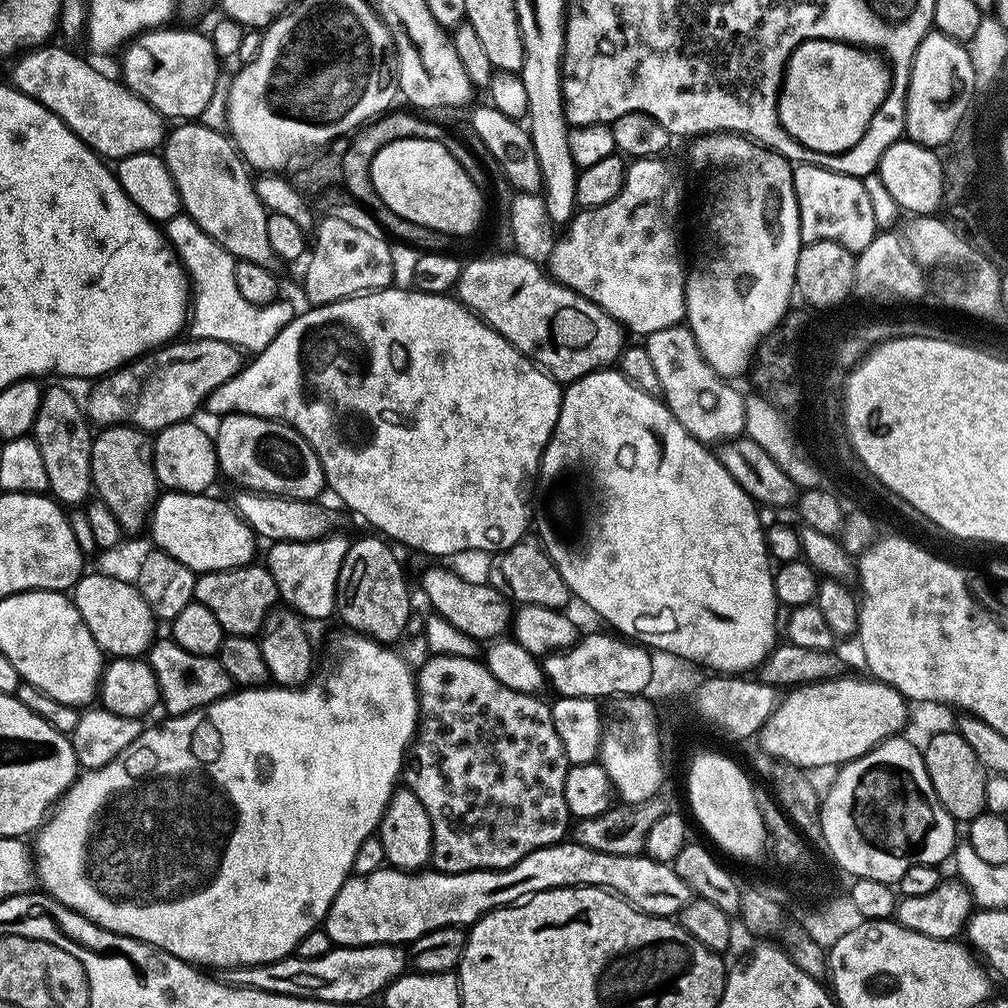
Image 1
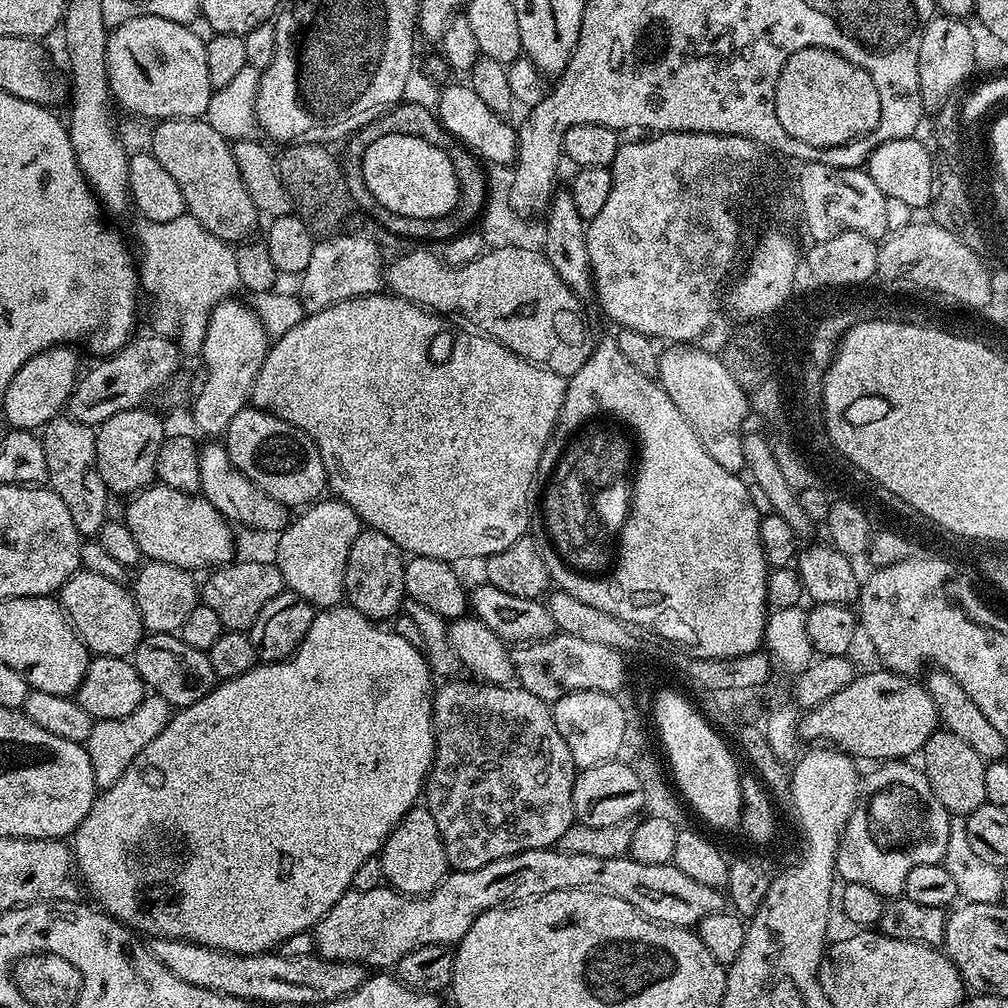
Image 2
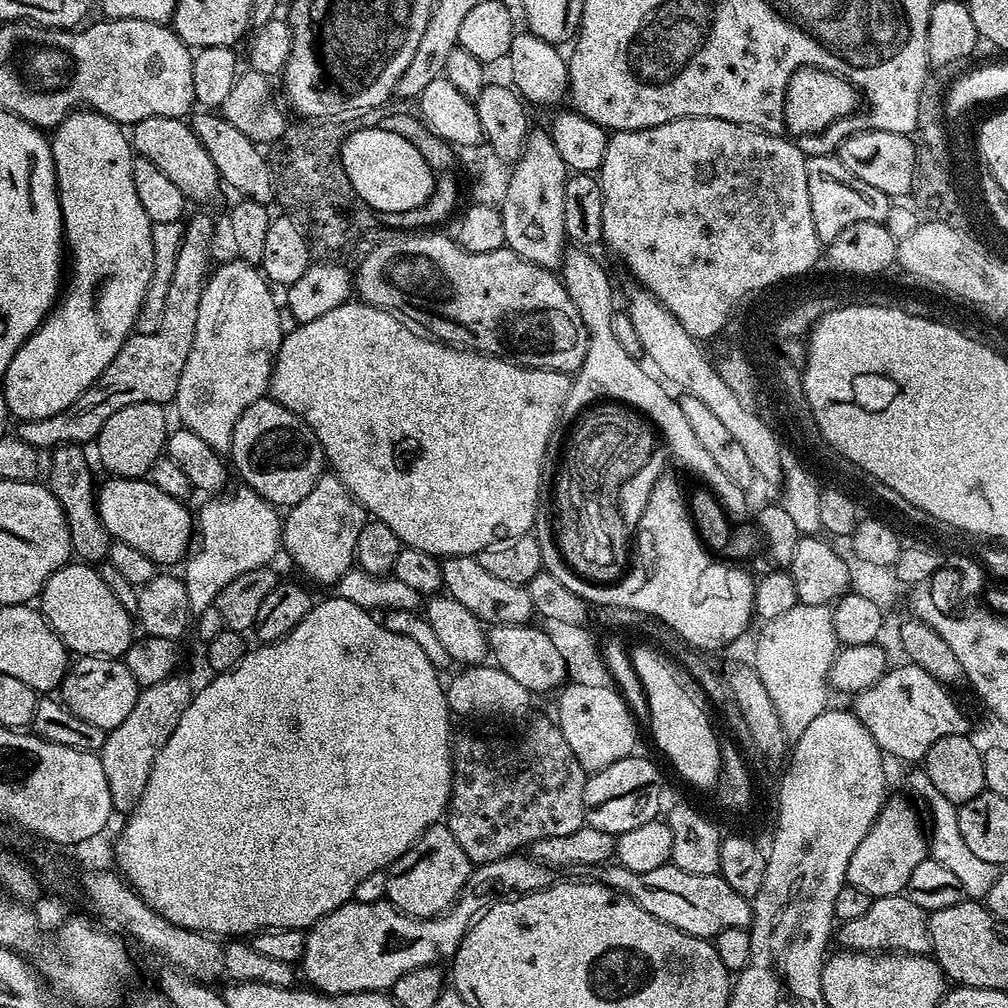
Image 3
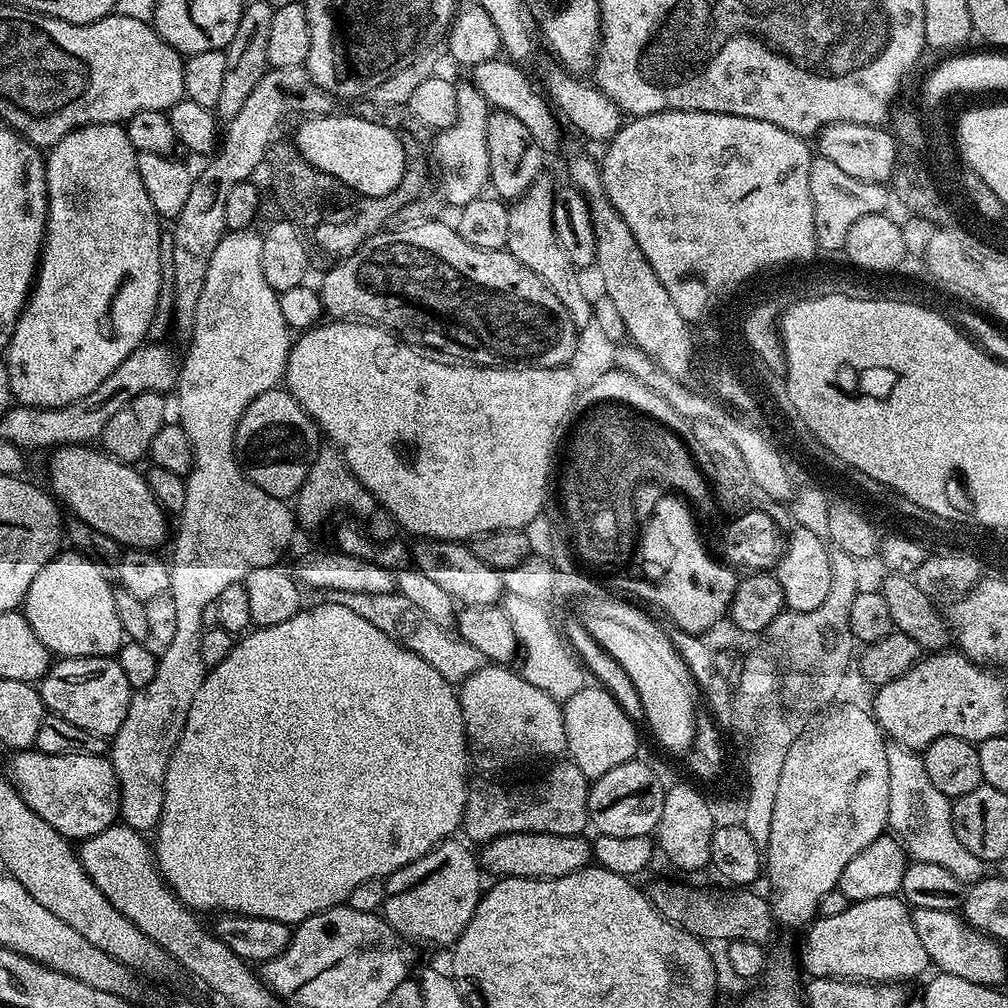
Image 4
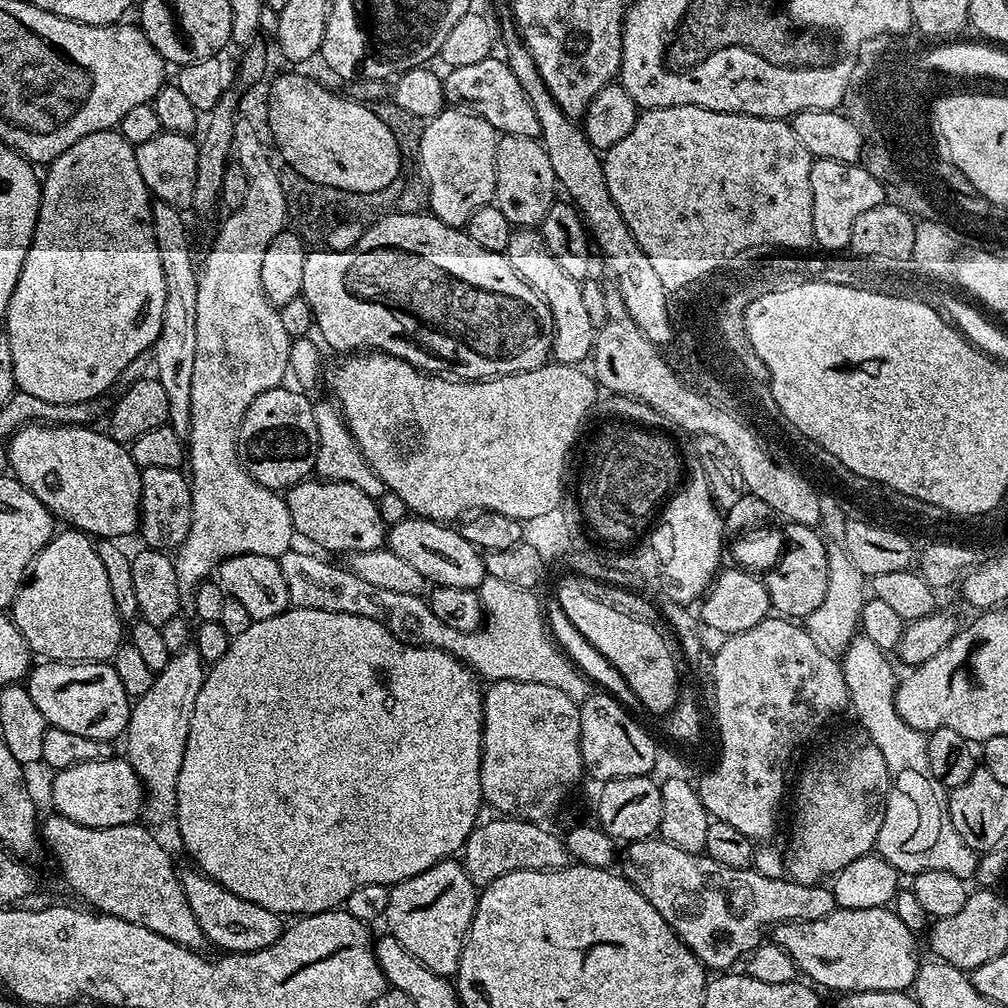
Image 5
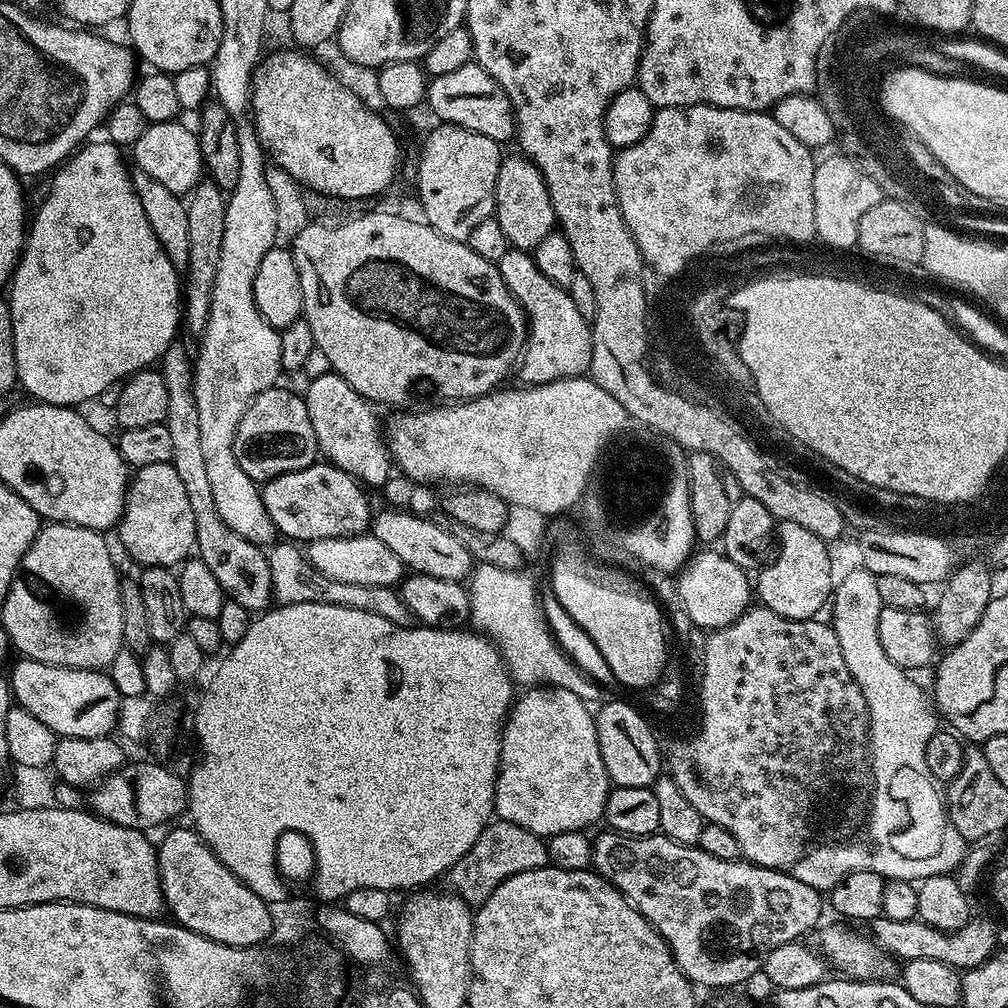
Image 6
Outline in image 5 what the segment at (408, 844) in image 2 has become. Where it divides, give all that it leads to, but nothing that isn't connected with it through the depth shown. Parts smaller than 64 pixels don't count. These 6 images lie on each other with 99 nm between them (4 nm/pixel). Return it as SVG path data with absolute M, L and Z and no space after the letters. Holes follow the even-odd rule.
M459 859L439 860L430 870L422 870L414 878L406 878L400 884L389 887L390 902L386 902L386 914L383 923L388 924L387 931L418 962L422 962L434 974L455 977L460 965L460 955L464 949L464 940L468 937L468 927L476 913L478 889L472 883L467 870Z

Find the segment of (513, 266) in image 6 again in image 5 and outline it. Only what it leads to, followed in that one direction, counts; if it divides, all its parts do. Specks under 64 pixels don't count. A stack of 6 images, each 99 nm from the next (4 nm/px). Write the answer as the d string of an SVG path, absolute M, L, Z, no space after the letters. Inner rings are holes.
M524 226L513 231L506 255L516 273L544 299L546 306L550 306L556 331L552 339L552 356L561 364L583 365L583 360L593 355L598 331L590 322L590 314L582 303L583 283L570 278L570 274L558 266L558 260L550 254L543 236L531 227Z

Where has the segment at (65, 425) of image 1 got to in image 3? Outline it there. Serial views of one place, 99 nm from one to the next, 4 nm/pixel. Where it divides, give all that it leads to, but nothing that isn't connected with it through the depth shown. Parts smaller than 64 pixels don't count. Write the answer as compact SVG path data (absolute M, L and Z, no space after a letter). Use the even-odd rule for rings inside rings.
M62 444L51 449L52 465L46 468L46 484L66 514L73 553L84 562L104 562L108 559L108 551L114 541L100 517L96 504L98 484L92 481L92 468L88 465L88 456L84 451L79 444Z

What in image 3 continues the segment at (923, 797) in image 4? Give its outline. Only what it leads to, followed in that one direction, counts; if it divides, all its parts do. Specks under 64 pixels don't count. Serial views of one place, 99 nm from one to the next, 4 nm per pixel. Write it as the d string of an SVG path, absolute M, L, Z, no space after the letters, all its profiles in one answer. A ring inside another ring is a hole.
M923 770L910 773L908 784L912 787L913 797L925 796L928 799L928 812L932 815L932 828L930 824L926 832L930 859L946 866L946 870L951 870L957 876L958 882L962 882L965 897L987 897L990 886L994 886L994 882L1000 877L1001 869L994 862L985 862L983 858L977 858L970 851L970 846L962 842L962 834L958 830L957 805L951 804L949 800L942 798L942 794L938 794L938 790L934 790L934 782L930 782L930 778Z

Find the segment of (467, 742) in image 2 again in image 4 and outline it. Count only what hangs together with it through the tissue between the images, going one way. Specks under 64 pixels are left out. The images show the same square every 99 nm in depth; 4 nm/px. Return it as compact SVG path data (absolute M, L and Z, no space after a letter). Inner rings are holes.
M556 762L548 772L548 780L533 788L503 788L480 780L468 789L462 832L473 845L489 844L502 834L519 832L545 832L546 834L566 834L579 836L590 824L588 815L588 789L590 781L571 762Z

